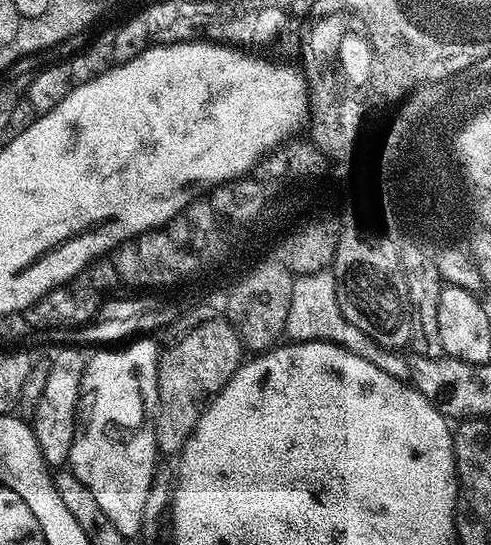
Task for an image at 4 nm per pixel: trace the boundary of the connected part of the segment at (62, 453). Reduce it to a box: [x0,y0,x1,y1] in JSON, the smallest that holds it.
[31,346,88,470]

